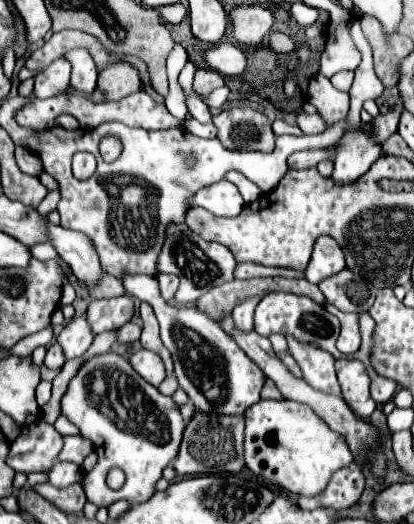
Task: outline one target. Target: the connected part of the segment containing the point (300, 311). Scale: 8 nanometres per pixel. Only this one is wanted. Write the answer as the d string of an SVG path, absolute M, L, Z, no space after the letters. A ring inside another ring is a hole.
M268 293L258 303L258 307L254 311L254 329L256 329L256 333L260 333L264 337L268 337L272 333L286 331L286 333L294 335L302 343L310 343L314 347L320 347L320 349L332 353L336 359L344 357L336 349L336 339L340 335L338 317L330 315L320 303L312 301L310 297L300 297L300 295L292 295L292 293Z

